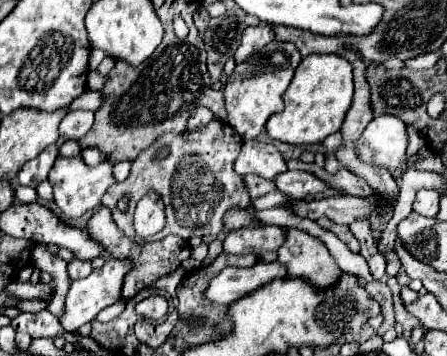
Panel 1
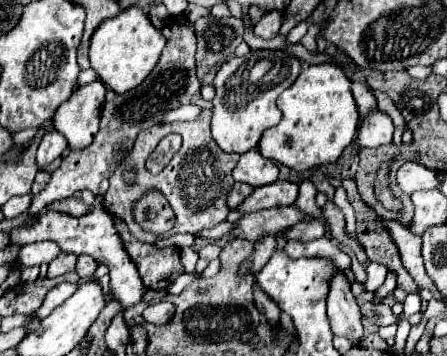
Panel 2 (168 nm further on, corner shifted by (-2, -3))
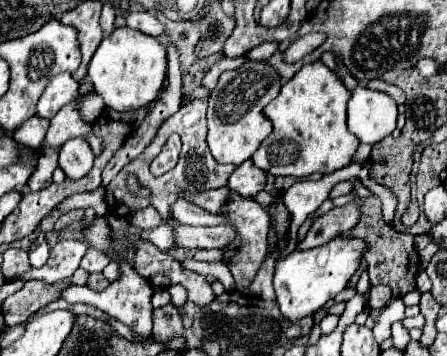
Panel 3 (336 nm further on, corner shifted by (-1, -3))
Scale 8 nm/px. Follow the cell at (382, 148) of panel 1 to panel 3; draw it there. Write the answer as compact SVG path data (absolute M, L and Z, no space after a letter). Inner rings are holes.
M358 86L348 102L348 130L364 144L376 144L396 128L398 106L382 92Z

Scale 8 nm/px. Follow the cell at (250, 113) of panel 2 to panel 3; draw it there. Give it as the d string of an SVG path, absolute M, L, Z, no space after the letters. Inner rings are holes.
M246 60L238 70L222 72L216 88L208 98L208 148L218 162L242 164L258 150L272 132L272 122L264 116L264 108L278 96L282 76L264 60Z

